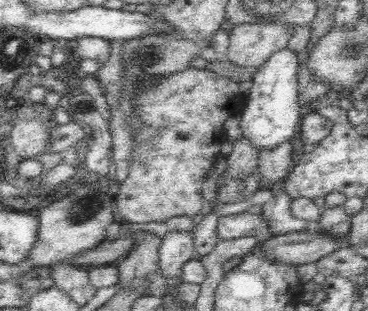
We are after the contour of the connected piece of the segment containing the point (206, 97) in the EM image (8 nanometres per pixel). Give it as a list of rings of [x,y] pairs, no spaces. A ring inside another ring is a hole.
[[[189,67],[175,74],[153,75],[137,80],[133,86],[133,94],[129,96],[133,115],[139,121],[139,124],[130,130],[135,152],[128,177],[112,191],[124,220],[135,224],[149,224],[167,222],[173,217],[197,216],[205,206],[203,183],[209,180],[209,169],[215,167],[216,160],[221,155],[219,144],[225,140],[225,120],[241,111],[245,99],[236,82],[207,69]]]

